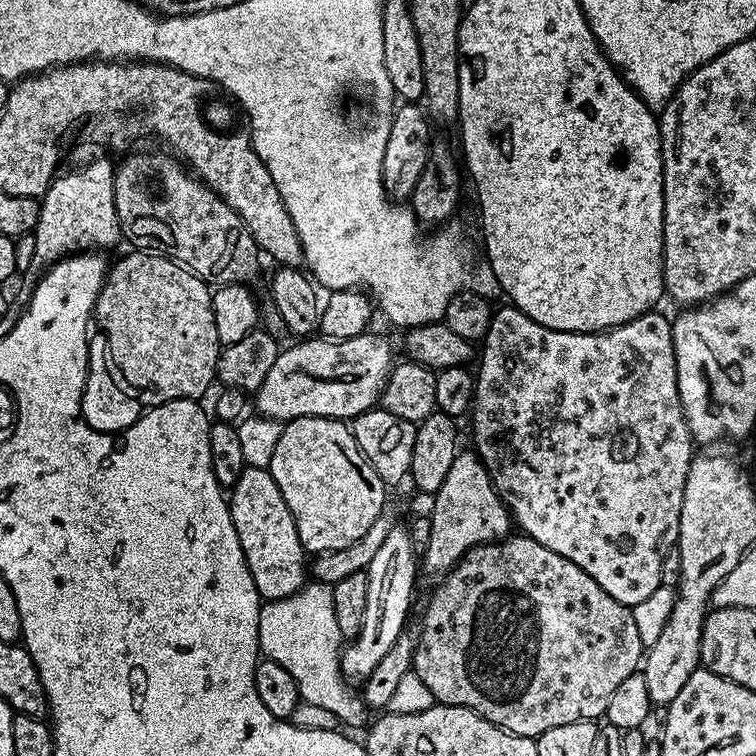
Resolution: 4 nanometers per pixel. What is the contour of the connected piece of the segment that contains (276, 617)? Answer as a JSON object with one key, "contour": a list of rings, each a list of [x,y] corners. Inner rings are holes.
{"contour":[[[308,582],[286,598],[267,601],[261,607],[258,618],[258,638],[261,653],[267,659],[278,662],[278,666],[283,666],[290,673],[290,678],[294,678],[301,701],[330,710],[331,713],[337,715],[341,725],[344,726],[349,724],[352,728],[362,727],[363,729],[369,723],[369,709],[365,708],[363,699],[358,698],[357,693],[355,696],[348,689],[351,688],[349,681],[345,680],[343,674],[340,673],[342,637],[338,630],[338,617],[334,614],[334,598],[329,585]]]}

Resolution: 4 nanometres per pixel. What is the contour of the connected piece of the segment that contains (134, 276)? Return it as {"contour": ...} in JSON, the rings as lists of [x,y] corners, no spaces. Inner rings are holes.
{"contour":[[[143,250],[129,251],[129,256],[124,256],[116,265],[107,269],[104,277],[104,285],[96,299],[96,310],[94,313],[95,323],[100,323],[102,336],[108,344],[108,353],[111,356],[113,369],[118,373],[123,383],[139,397],[141,405],[155,406],[165,404],[171,400],[194,400],[199,401],[200,396],[208,392],[208,387],[217,379],[216,364],[219,362],[222,345],[218,338],[218,326],[214,326],[214,310],[212,309],[212,292],[209,285],[205,284],[200,277],[195,276],[190,269],[182,264],[176,263],[175,260],[154,252]]]}

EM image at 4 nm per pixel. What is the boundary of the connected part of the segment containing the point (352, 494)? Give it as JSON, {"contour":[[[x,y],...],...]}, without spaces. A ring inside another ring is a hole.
{"contour":[[[311,416],[287,421],[267,469],[290,506],[298,538],[308,554],[349,548],[374,526],[374,518],[386,506],[386,485],[358,450],[352,429],[343,420]]]}

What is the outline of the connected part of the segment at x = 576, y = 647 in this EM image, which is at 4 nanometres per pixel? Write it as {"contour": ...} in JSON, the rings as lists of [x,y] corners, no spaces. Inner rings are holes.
{"contour":[[[509,534],[501,539],[491,542],[485,542],[471,548],[464,557],[450,571],[443,573],[440,585],[432,592],[432,597],[428,600],[428,605],[424,608],[424,617],[420,620],[420,628],[418,627],[418,635],[416,637],[416,649],[414,650],[414,658],[412,659],[412,671],[418,674],[418,678],[422,678],[422,683],[430,689],[433,701],[441,704],[453,704],[459,708],[469,708],[474,710],[482,718],[486,718],[491,724],[497,724],[498,727],[513,732],[519,736],[538,737],[546,730],[554,730],[554,726],[570,726],[570,722],[578,722],[579,720],[599,721],[604,716],[606,706],[610,706],[610,698],[614,694],[614,690],[618,690],[625,678],[637,675],[638,669],[641,667],[642,661],[646,655],[646,649],[642,638],[638,638],[638,626],[634,622],[634,614],[631,607],[622,602],[618,602],[614,598],[610,598],[610,594],[606,594],[606,590],[602,590],[602,586],[598,586],[598,582],[594,582],[594,578],[590,578],[590,574],[586,574],[586,570],[582,570],[582,566],[574,566],[574,562],[570,562],[566,558],[562,558],[562,554],[554,554],[554,550],[546,550],[546,546],[542,546],[542,542],[534,542],[534,538],[523,534]]]}

